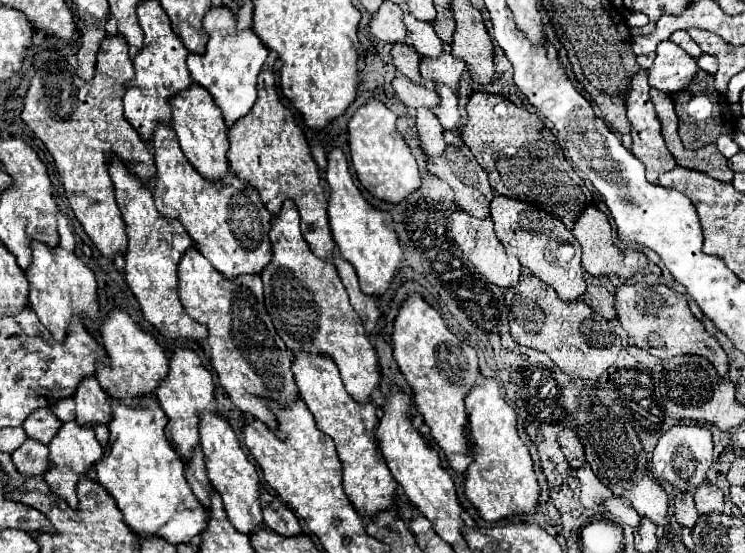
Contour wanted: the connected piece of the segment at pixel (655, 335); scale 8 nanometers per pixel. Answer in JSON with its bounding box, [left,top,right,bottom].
[615,284,729,376]

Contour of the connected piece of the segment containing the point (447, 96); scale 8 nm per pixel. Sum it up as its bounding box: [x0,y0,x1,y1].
[433,84,461,130]

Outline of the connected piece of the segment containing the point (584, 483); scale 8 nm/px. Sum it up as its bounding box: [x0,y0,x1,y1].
[575,464,613,508]

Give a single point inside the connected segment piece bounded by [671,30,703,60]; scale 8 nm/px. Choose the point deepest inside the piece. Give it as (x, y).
(681, 39)

